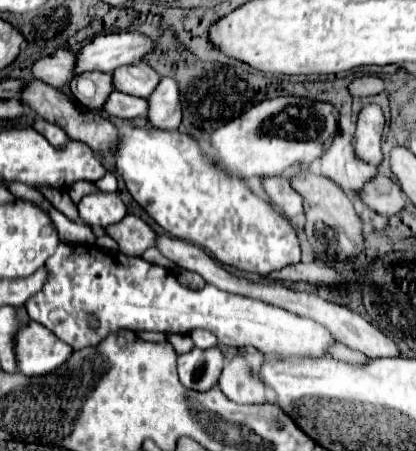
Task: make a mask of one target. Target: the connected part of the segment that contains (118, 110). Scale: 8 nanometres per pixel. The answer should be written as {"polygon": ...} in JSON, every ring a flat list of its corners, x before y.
{"polygon":[[112,92,108,94,108,100,104,102,104,110,110,116,116,118,136,118,136,116,146,116,148,110,148,102,144,98,136,98,136,96,128,96,122,92]]}

